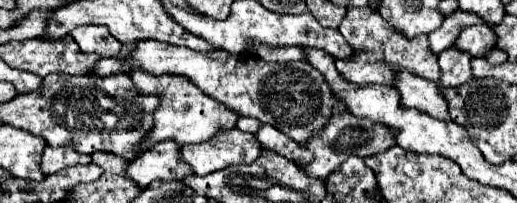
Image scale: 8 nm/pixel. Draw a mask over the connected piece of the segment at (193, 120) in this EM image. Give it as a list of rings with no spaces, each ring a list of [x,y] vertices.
[[[131,71],[129,75],[135,83],[137,93],[159,97],[159,107],[153,113],[153,127],[149,129],[149,135],[145,135],[145,139],[137,145],[135,157],[139,157],[143,151],[147,151],[149,147],[153,147],[165,139],[173,139],[179,145],[203,143],[203,141],[211,139],[217,133],[217,129],[233,129],[235,127],[235,121],[239,115],[235,111],[227,109],[225,105],[209,99],[207,95],[203,95],[199,91],[199,87],[189,83],[189,79],[185,79],[185,77],[177,77],[177,75],[155,77],[145,71]]]

